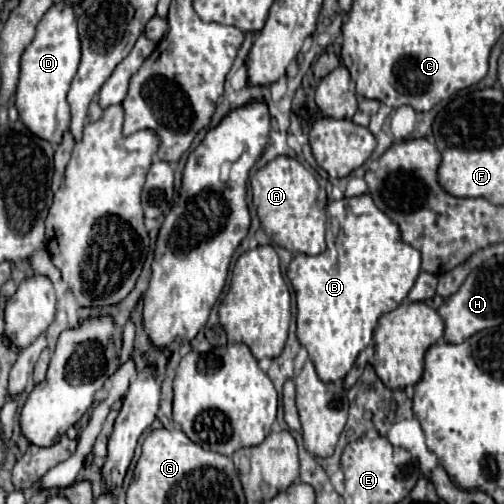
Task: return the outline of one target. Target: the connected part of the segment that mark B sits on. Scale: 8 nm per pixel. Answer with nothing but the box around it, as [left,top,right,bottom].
[288,193,420,383]

